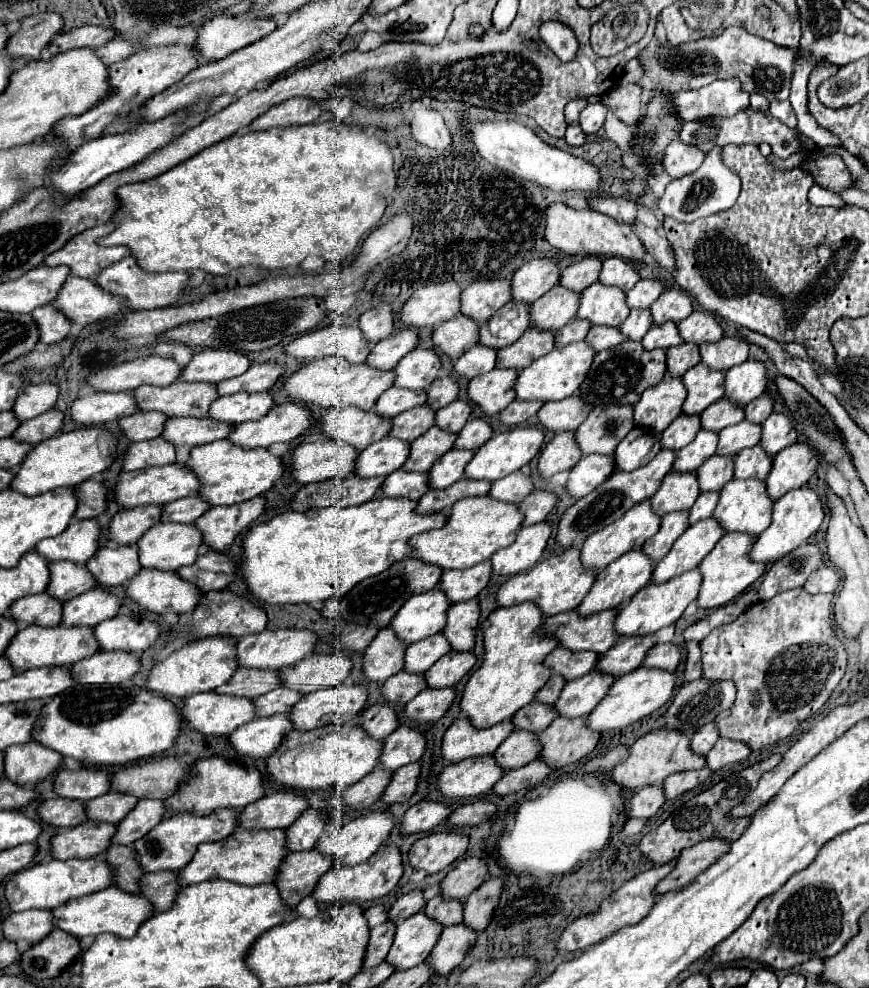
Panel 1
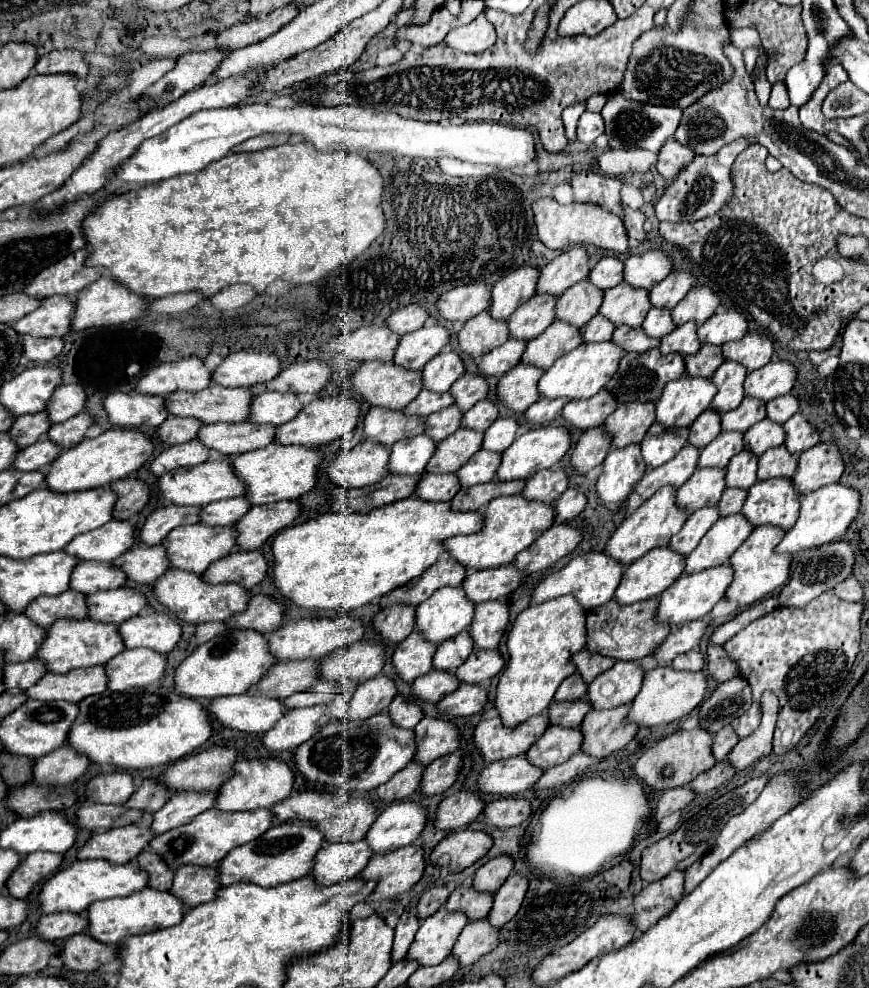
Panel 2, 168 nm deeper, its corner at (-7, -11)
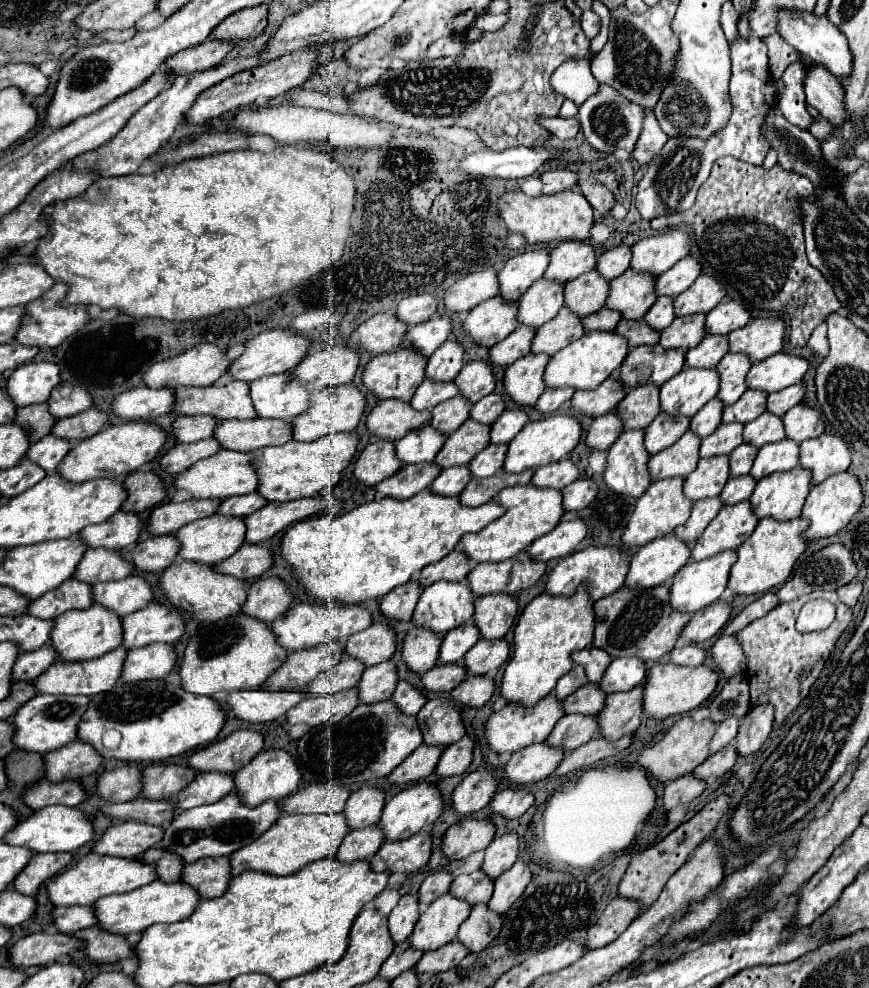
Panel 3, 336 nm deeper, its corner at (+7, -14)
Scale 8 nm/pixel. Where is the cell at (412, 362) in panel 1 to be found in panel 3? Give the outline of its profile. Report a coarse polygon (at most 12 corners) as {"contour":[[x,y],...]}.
{"contour":[[446,341],[426,363],[426,379],[452,381],[462,345]]}

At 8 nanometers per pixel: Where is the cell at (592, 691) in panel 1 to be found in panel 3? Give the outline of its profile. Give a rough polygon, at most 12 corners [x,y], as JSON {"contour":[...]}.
{"contour":[[614,659],[598,687],[610,695],[644,679],[642,659]]}

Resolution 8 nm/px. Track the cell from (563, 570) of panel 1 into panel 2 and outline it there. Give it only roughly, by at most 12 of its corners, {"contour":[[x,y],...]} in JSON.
{"contour":[[572,558],[536,586],[532,604],[572,594],[584,610],[612,600],[622,562]]}

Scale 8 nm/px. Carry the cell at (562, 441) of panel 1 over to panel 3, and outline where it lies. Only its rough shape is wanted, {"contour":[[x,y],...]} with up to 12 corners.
{"contour":[[614,411],[596,417],[586,449],[606,451],[622,433]]}

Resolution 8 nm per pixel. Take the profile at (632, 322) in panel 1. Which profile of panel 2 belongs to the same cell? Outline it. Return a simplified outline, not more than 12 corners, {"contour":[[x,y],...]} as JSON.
{"contour":[[652,308],[642,328],[648,336],[662,338],[676,328],[672,312]]}

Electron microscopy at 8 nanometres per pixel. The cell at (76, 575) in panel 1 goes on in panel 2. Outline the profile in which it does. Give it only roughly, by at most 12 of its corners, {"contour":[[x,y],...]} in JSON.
{"contour":[[114,562],[78,564],[70,588],[84,594],[112,590],[126,574]]}

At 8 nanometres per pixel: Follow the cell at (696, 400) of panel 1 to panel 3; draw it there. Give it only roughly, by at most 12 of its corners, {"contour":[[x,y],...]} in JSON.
{"contour":[[726,353],[716,365],[718,399],[732,405],[746,391],[752,363],[744,353]]}

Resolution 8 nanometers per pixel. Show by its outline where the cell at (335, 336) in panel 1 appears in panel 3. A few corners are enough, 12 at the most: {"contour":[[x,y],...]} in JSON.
{"contour":[[394,313],[358,325],[360,351],[380,355],[400,345],[406,325]]}

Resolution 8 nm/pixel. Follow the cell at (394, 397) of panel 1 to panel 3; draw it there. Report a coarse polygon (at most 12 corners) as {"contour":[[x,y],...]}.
{"contour":[[424,381],[410,405],[432,411],[438,403],[456,397],[450,383]]}

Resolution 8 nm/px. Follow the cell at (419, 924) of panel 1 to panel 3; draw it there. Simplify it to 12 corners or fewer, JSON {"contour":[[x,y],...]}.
{"contour":[[442,895],[420,915],[410,947],[450,943],[470,905]]}

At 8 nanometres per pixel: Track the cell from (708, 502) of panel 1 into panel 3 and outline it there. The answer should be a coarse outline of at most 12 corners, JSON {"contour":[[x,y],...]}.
{"contour":[[750,475],[728,479],[720,493],[724,505],[736,505],[752,495]]}

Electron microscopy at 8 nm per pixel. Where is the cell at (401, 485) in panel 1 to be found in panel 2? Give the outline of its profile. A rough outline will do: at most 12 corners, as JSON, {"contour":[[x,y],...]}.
{"contour":[[426,474],[416,496],[452,500],[460,488],[456,474]]}

